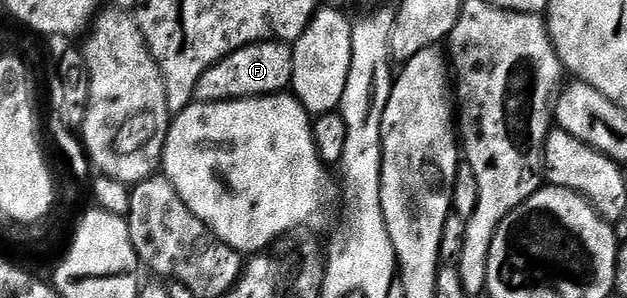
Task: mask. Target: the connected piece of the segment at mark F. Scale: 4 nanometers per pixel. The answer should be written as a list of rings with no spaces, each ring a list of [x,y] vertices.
[[[262,40],[260,44],[248,44],[235,50],[227,58],[215,62],[193,91],[194,101],[198,104],[221,104],[225,100],[249,100],[253,96],[276,96],[284,93],[293,83],[293,50],[288,43],[279,40]]]

